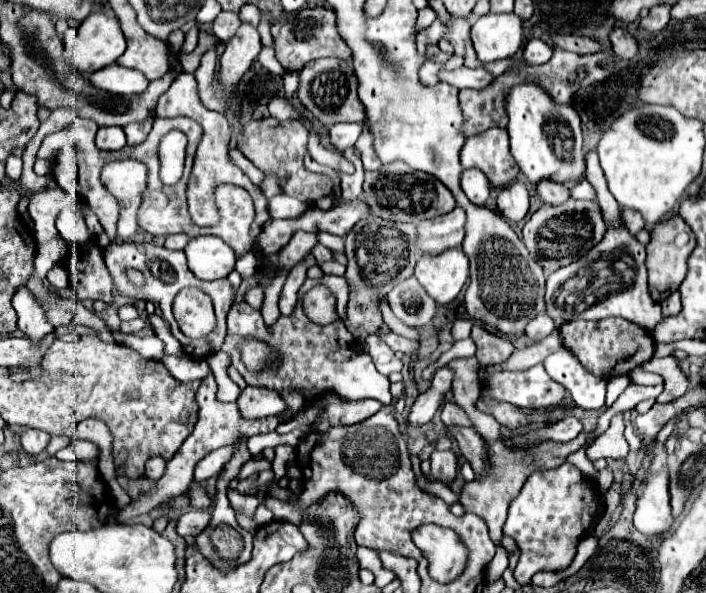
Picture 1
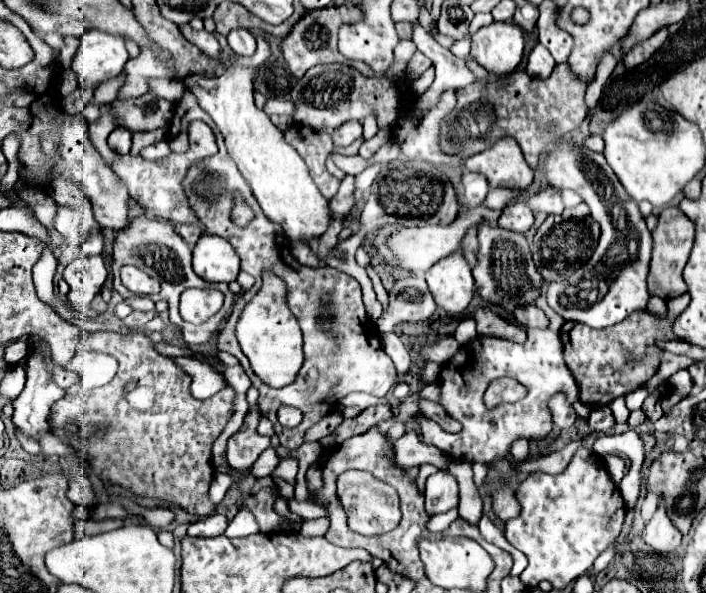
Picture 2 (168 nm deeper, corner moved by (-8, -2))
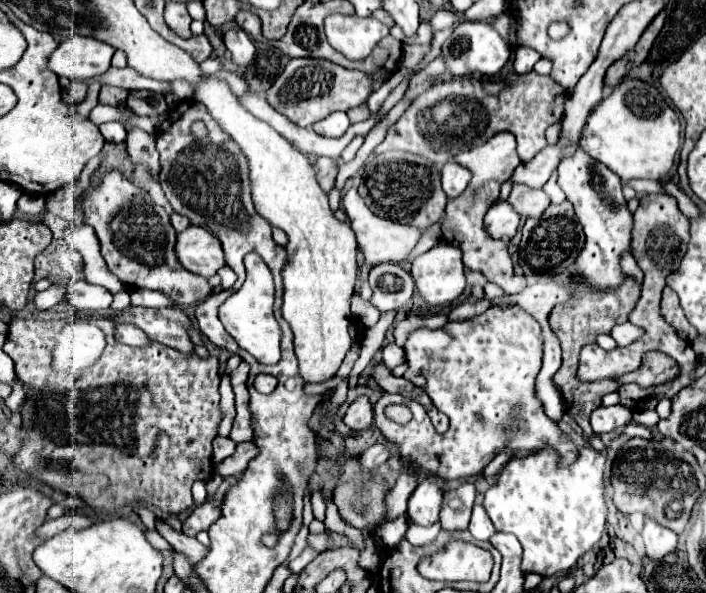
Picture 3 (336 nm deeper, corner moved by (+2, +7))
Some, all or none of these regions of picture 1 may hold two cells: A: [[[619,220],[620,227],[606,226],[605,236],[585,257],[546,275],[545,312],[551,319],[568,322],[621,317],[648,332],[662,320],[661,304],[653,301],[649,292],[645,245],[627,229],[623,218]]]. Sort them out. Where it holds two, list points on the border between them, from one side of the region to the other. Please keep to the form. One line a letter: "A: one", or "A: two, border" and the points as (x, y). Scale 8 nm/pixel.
A: one

